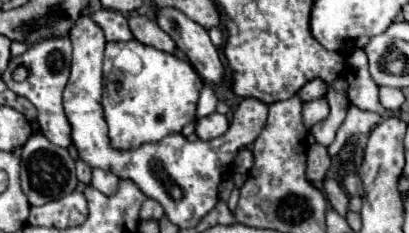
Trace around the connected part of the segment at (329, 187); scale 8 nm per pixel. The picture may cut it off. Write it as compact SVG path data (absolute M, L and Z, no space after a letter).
M324 178L324 194L326 194L330 206L336 212L340 212L340 216L346 216L346 212L348 212L348 194L340 186L340 182L334 180L334 178Z

